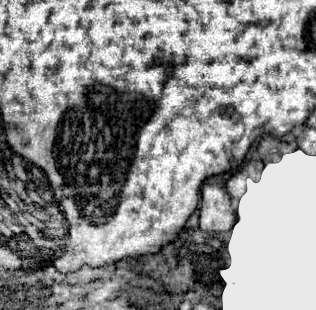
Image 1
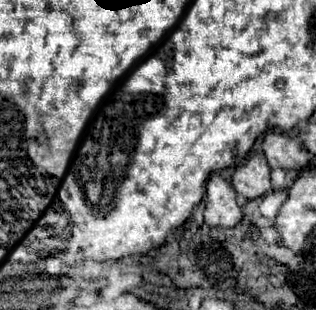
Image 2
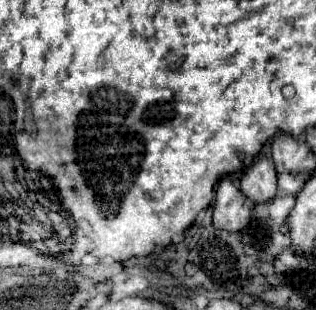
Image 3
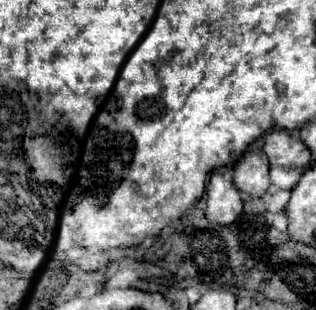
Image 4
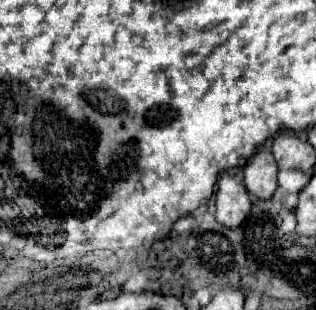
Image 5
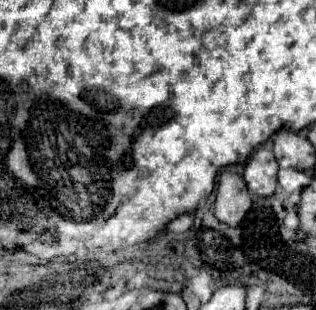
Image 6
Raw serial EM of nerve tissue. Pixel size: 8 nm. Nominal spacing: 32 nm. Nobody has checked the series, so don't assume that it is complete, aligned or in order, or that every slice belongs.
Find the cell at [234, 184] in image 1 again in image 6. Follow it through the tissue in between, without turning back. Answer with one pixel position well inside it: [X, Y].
[260, 173]

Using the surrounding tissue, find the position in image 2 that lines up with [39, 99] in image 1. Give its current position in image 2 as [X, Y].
[64, 113]

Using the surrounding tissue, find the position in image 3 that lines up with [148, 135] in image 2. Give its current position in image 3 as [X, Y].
[157, 142]

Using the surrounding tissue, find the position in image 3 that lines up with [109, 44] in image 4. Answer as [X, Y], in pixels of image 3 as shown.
[98, 38]

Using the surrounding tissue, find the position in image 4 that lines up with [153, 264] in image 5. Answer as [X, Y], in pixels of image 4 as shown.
[143, 258]

